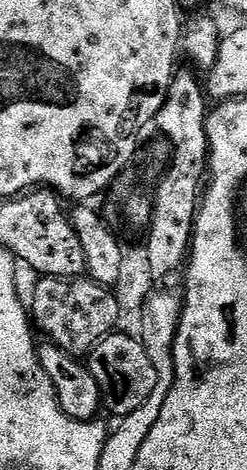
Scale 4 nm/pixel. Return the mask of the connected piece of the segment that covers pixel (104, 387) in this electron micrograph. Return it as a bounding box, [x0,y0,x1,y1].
[85,330,157,418]

